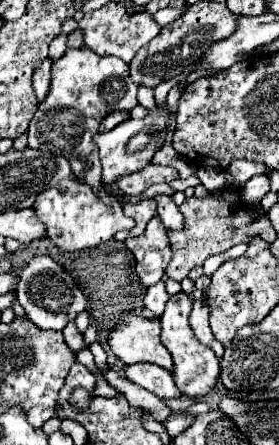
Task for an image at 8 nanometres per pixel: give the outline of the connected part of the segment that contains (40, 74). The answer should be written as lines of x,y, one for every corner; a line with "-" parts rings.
44,59
42,65
34,73
34,93
36,93
38,103
44,101
50,91
50,81
52,81
50,79
50,65
52,65
52,59

